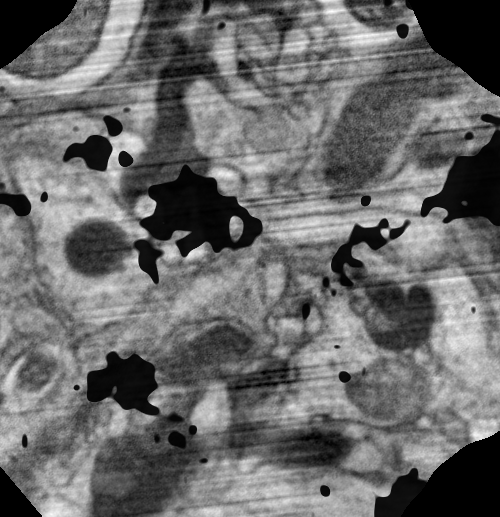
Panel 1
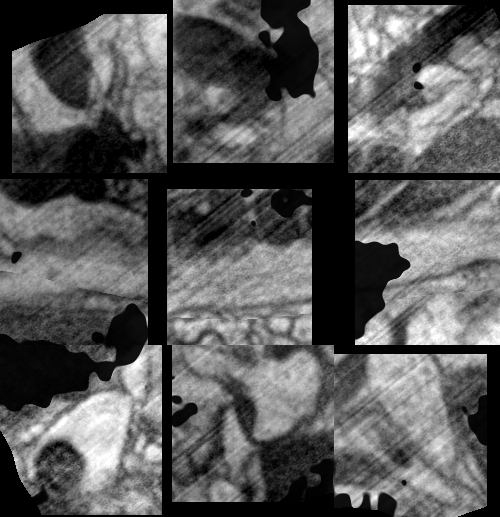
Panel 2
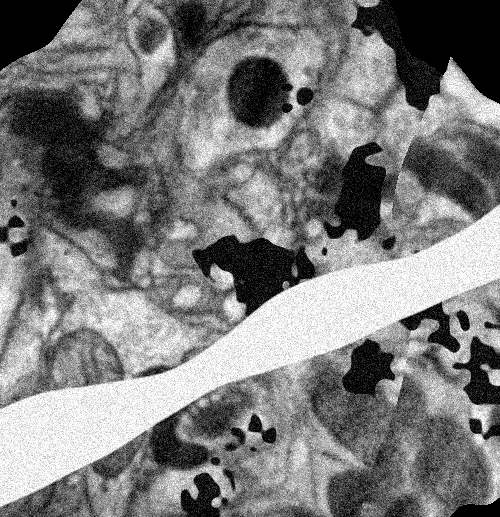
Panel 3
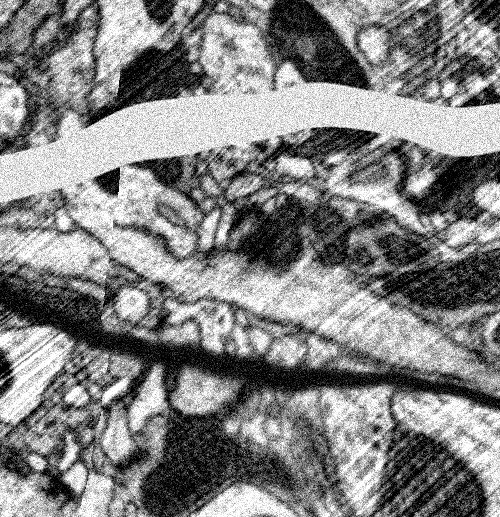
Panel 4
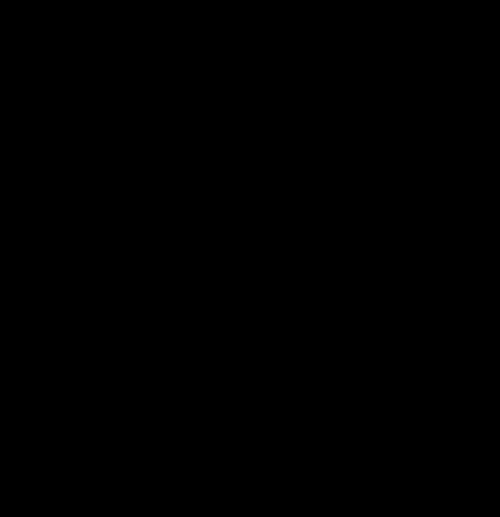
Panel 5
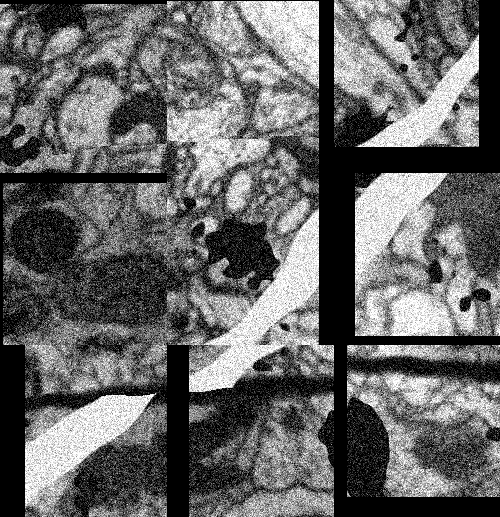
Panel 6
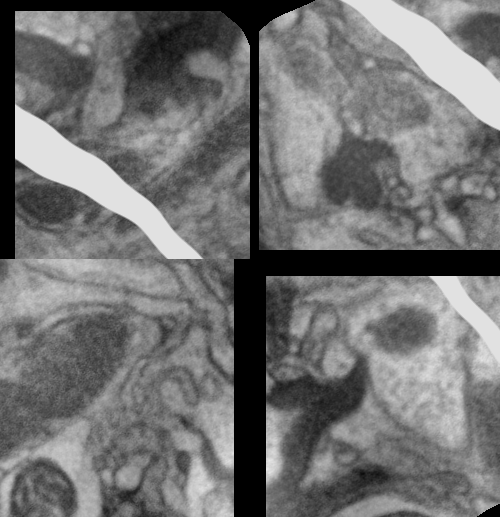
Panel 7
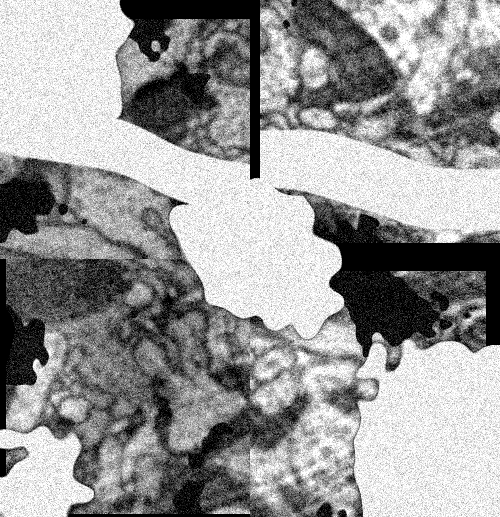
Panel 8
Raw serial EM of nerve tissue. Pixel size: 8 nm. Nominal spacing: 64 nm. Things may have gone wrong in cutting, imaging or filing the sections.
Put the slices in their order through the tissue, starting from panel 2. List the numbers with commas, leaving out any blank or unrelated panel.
2, 4, 8, 7, 1, 3, 6

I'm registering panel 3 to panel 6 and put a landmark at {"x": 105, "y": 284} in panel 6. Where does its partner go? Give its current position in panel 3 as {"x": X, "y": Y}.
{"x": 363, "y": 427}

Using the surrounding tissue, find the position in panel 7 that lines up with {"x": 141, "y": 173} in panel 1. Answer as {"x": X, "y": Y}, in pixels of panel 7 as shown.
{"x": 339, "y": 399}

